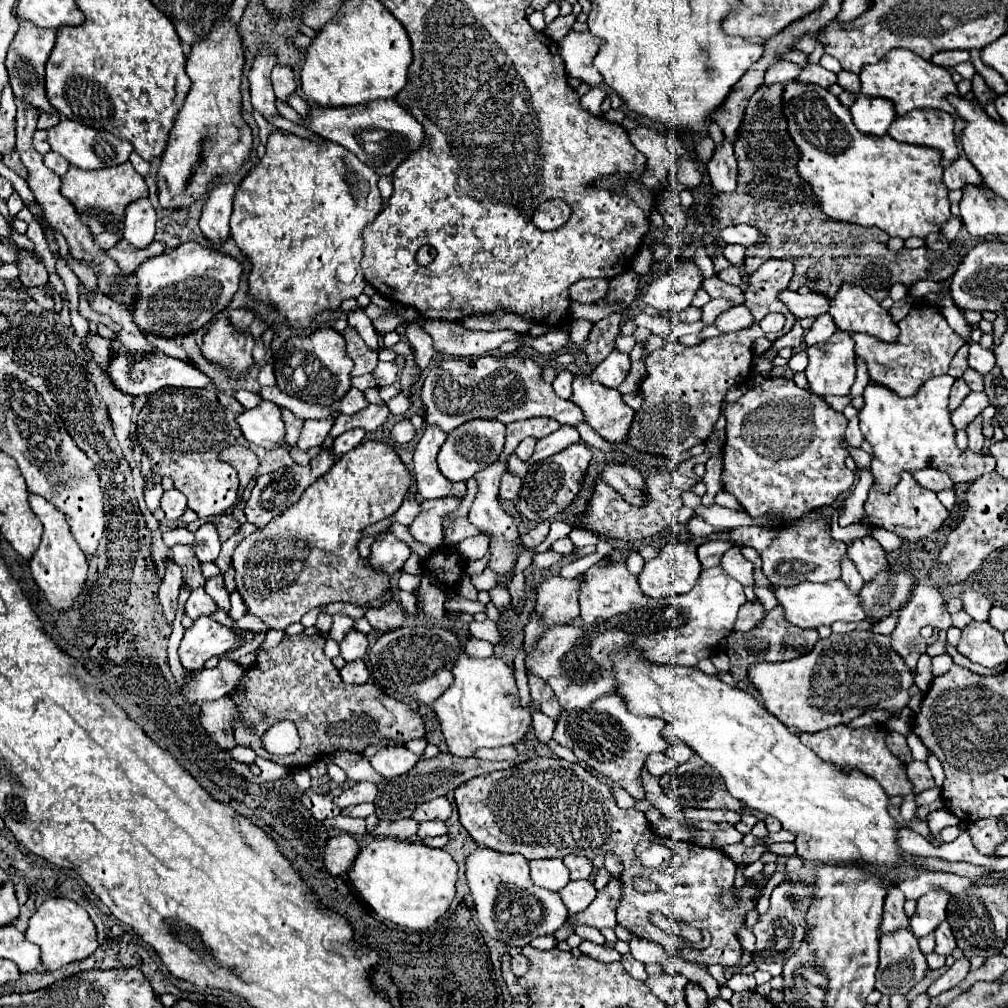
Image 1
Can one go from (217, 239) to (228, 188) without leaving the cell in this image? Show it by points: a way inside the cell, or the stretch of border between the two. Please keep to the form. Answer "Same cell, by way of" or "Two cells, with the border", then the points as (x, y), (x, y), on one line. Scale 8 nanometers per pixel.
Same cell, by way of (209, 233), (210, 215)

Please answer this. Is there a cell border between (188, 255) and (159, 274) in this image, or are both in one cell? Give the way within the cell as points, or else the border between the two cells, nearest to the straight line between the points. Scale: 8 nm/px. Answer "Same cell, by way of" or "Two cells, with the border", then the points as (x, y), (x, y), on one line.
Same cell, by way of (170, 269)

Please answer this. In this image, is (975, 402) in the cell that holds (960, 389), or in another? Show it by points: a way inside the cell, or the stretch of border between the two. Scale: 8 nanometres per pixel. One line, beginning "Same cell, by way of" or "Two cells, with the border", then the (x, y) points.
Two cells, with the border (951, 414), (962, 404), (962, 401), (964, 401), (964, 399), (971, 392)

